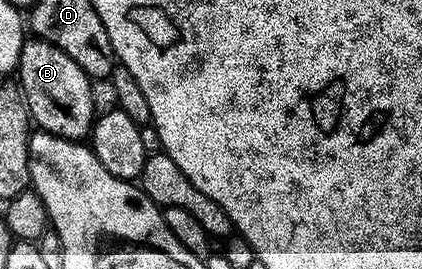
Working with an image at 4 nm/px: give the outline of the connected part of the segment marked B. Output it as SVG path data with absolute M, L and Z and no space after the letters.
M31 37L24 42L17 66L17 82L27 103L30 122L38 130L62 139L86 140L97 118L97 110L95 95L91 92L92 80L83 72L81 65L77 65L73 57L61 53L61 49L53 44Z

